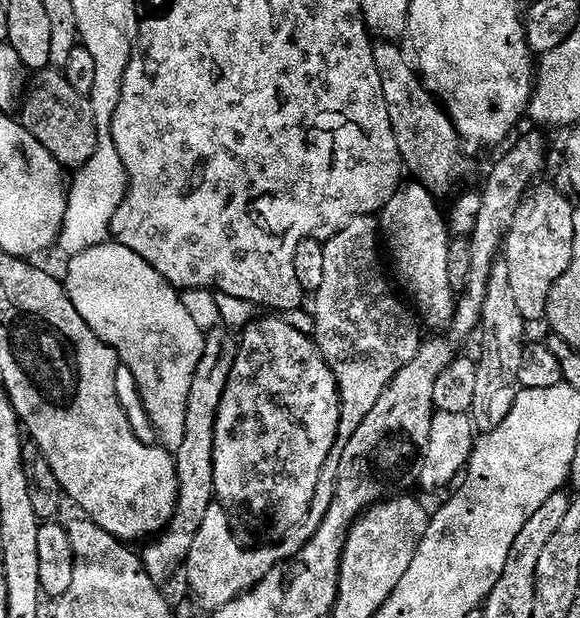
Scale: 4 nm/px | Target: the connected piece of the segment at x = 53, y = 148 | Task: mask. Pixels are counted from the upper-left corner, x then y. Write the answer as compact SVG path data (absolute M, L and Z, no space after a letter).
M53 66L43 68L29 77L20 100L20 112L21 108L22 128L28 130L28 134L32 134L32 138L36 138L36 142L40 142L40 146L44 146L48 154L52 154L59 166L78 166L85 163L99 147L99 133L94 127L94 115L90 112L89 99L72 90L59 69Z

